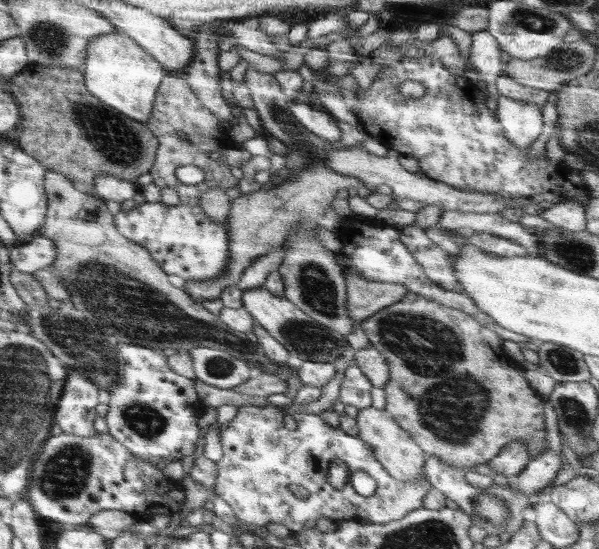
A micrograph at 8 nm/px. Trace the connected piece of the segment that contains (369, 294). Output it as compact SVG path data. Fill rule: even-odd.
M354 269L343 275L346 283L346 310L350 320L361 323L378 311L401 301L408 290L399 284L362 279Z

